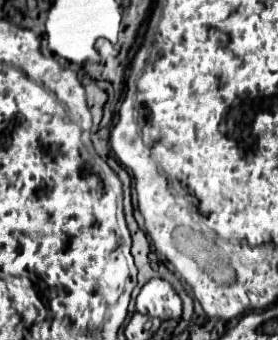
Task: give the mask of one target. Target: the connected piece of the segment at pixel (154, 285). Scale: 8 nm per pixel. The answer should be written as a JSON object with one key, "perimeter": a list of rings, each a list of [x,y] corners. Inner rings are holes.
{"perimeter":[[[153,278],[141,288],[137,296],[137,312],[149,314],[161,320],[179,318],[181,316],[181,298],[167,280]]]}

